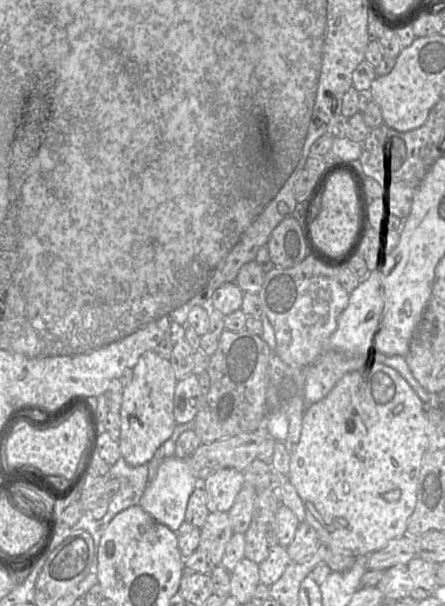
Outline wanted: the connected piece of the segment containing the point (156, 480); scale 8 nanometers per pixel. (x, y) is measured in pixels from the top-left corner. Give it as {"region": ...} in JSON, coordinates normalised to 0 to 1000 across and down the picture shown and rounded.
{"region":[[[396,752],[373,756],[355,771],[348,787],[335,795],[312,833],[351,860],[396,878],[416,861],[425,822],[438,805],[452,800],[454,792],[456,787],[431,776],[420,756]]]}

